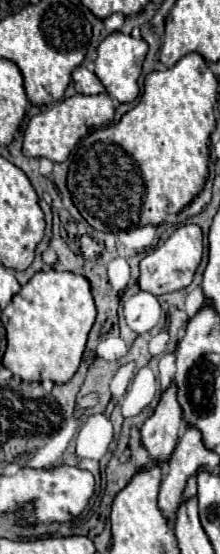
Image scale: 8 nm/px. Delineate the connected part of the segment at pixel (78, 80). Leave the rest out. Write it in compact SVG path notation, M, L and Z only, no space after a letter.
M76 67L72 73L72 81L74 81L76 91L82 95L96 95L96 93L106 91L102 81L92 71L88 71L86 67Z

